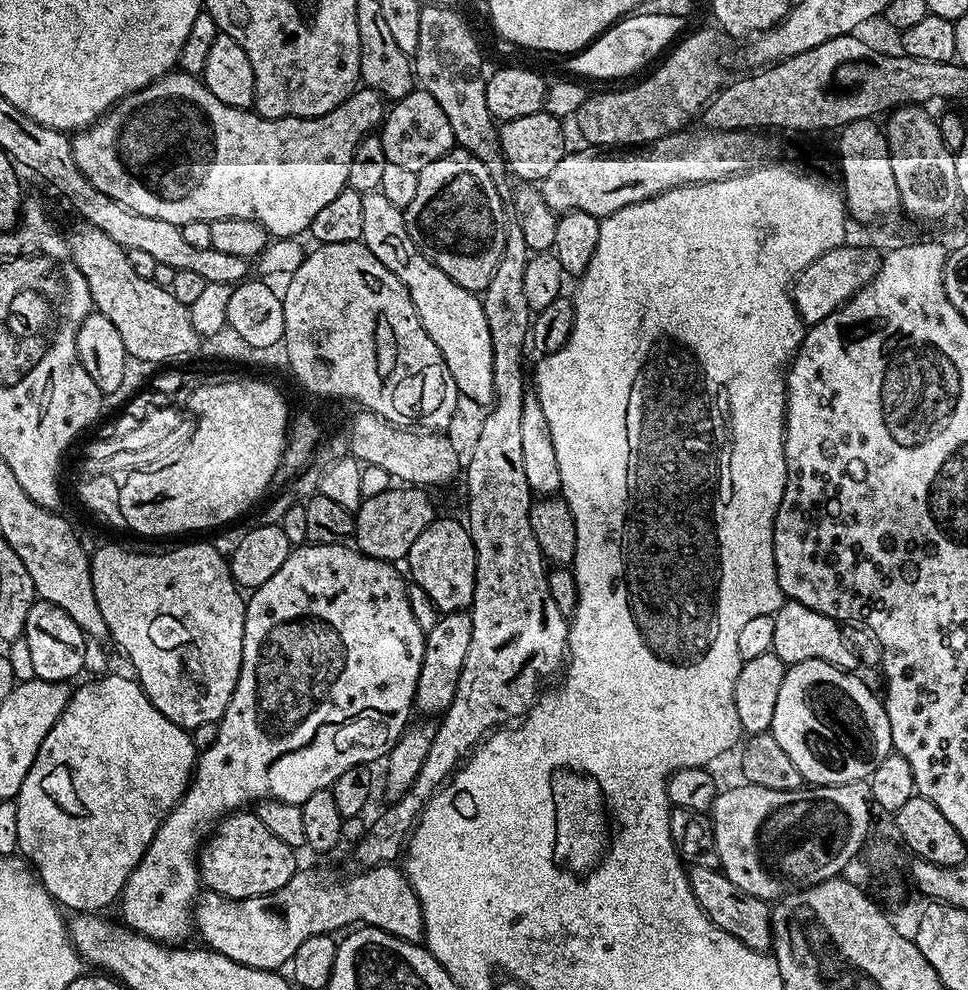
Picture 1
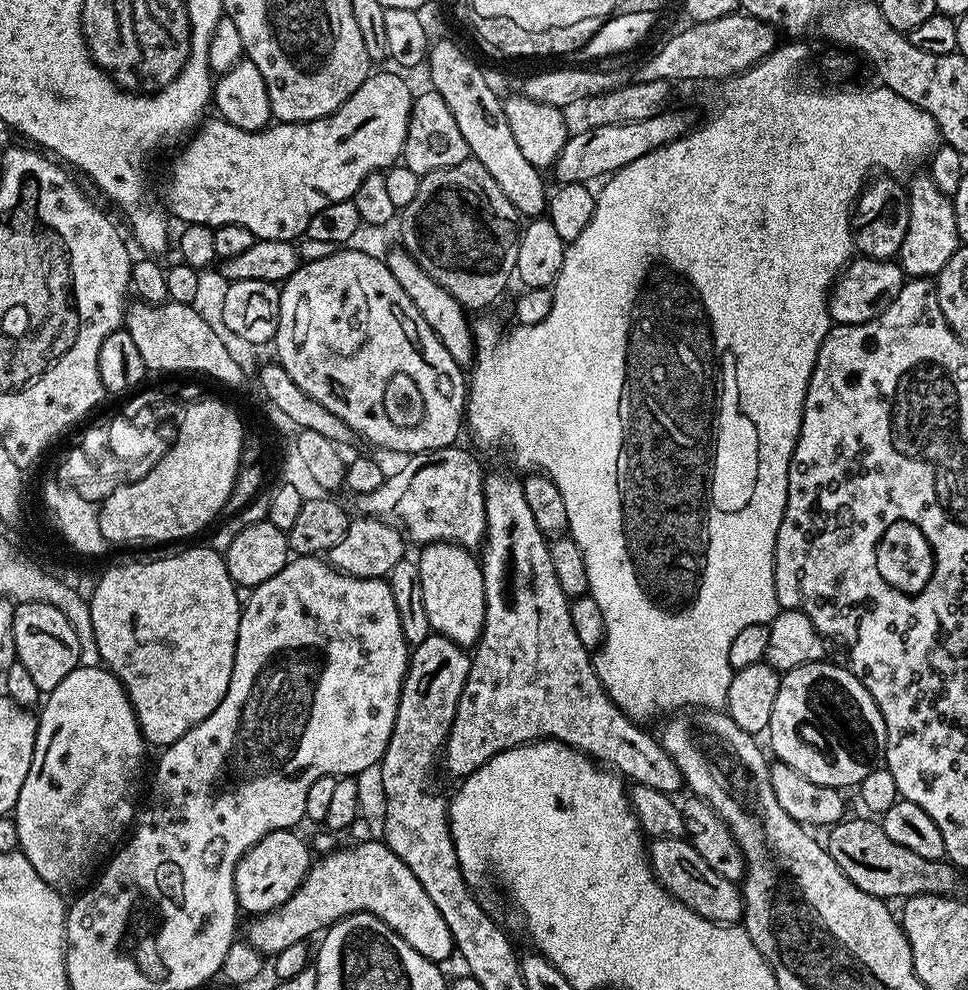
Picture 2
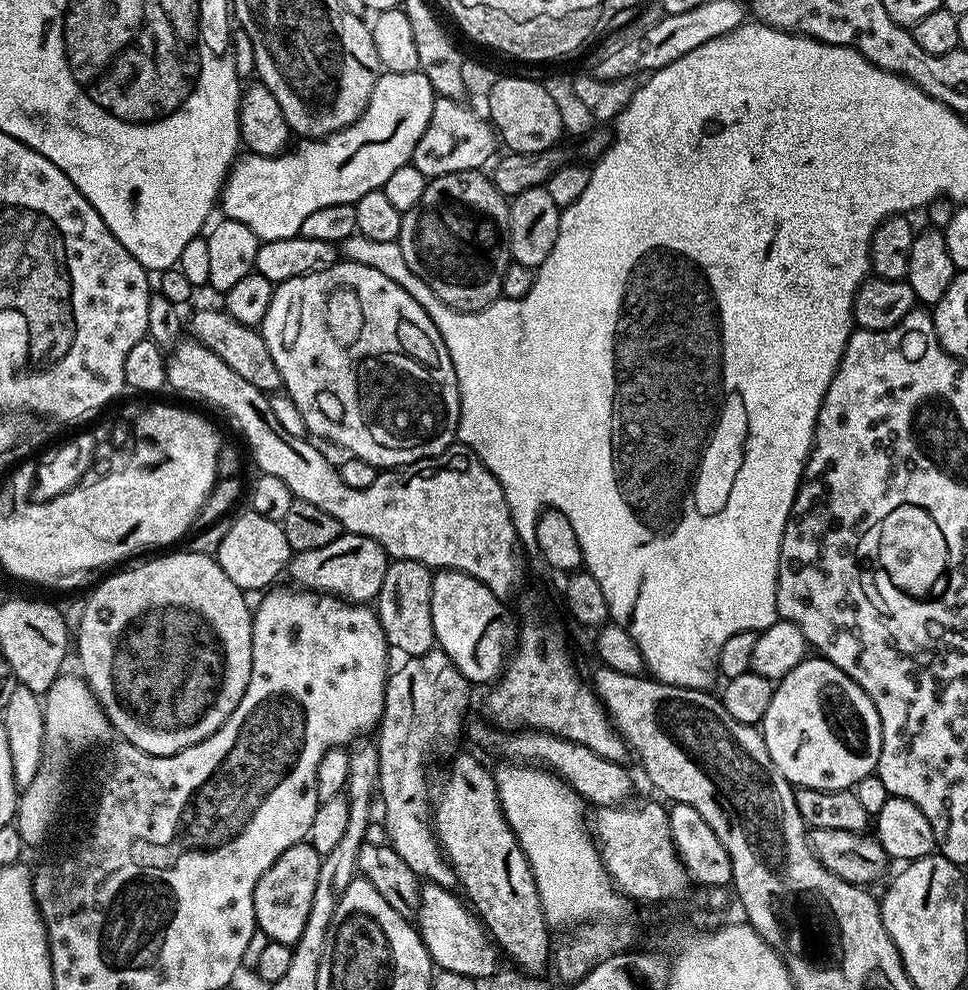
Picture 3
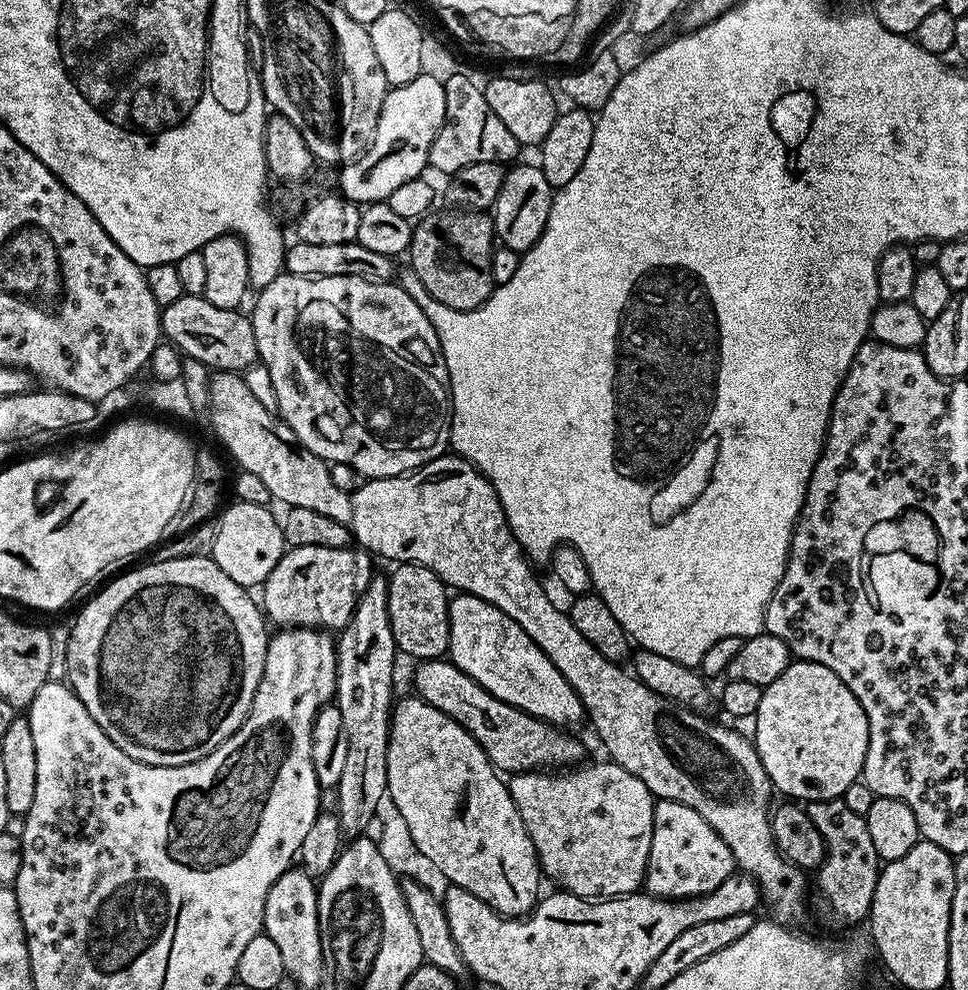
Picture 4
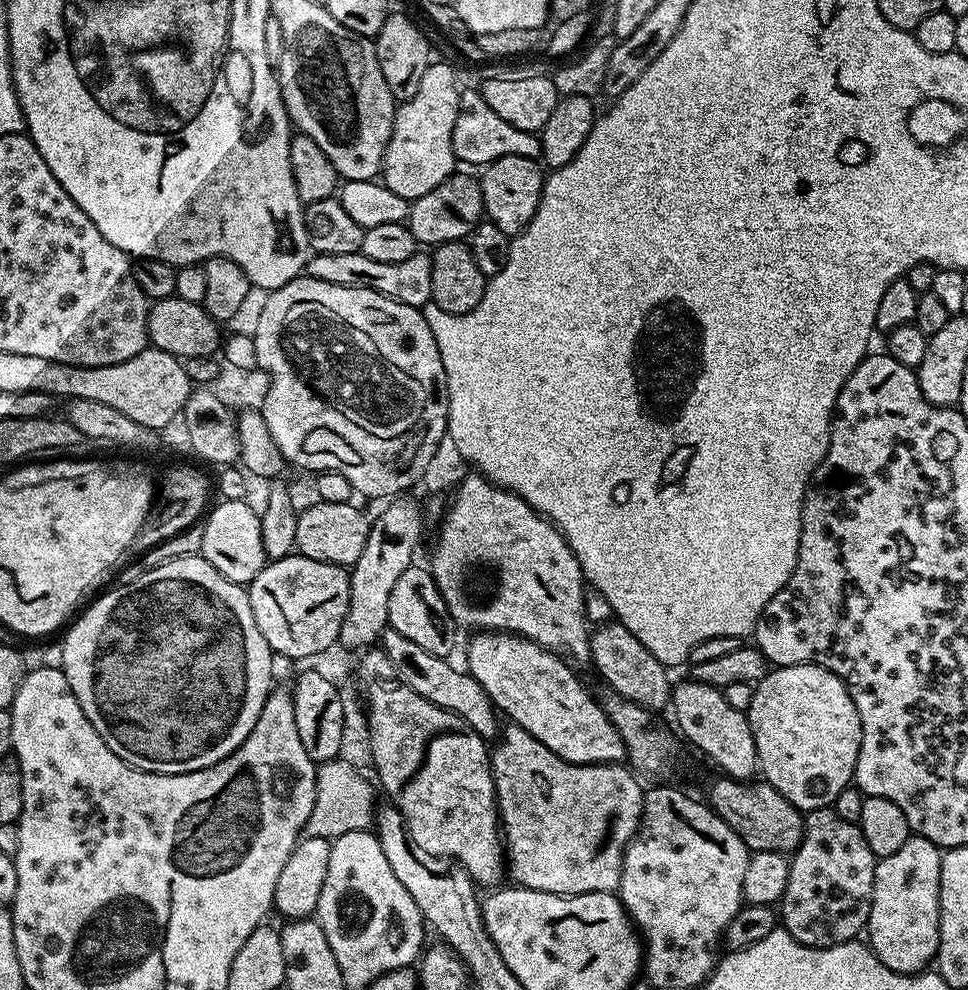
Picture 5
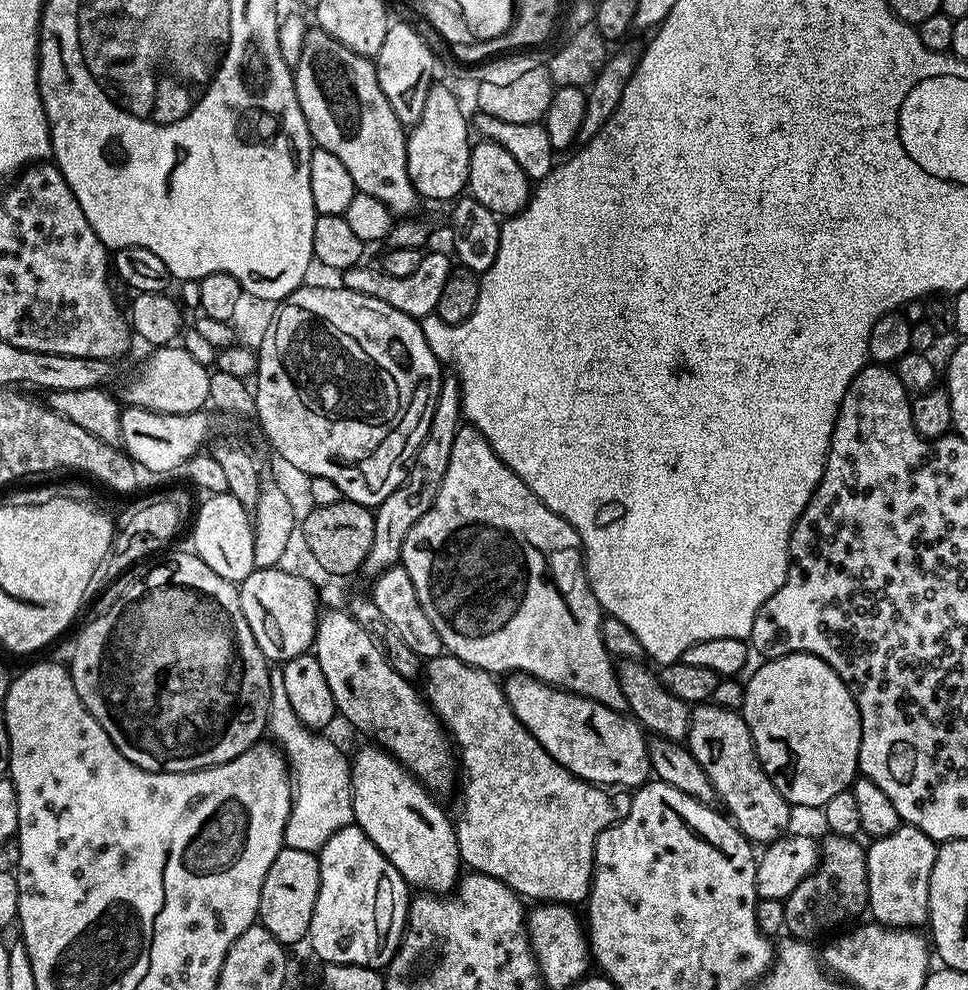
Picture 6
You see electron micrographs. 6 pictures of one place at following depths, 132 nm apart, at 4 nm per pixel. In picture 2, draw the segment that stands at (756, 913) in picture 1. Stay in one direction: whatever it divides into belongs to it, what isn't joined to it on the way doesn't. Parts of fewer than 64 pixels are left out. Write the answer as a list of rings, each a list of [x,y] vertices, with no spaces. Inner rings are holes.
[[[656,838],[648,848],[648,863],[652,866],[652,873],[660,881],[661,886],[678,902],[682,902],[690,910],[694,910],[702,918],[713,920],[715,924],[735,925],[744,914],[744,897],[737,881],[722,878],[718,870],[710,870],[708,863],[703,860],[702,854],[692,848],[691,843],[684,838]]]

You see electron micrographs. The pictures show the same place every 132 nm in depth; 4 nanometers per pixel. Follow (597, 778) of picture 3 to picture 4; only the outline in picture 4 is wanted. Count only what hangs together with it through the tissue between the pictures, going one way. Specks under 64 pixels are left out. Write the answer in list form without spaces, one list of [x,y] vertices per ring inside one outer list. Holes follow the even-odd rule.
[[[451,659],[425,660],[415,667],[415,695],[463,726],[474,742],[482,746],[486,758],[497,772],[515,774],[537,770],[568,770],[585,759],[583,742],[572,736],[576,734],[494,698],[494,694],[474,682],[474,678],[466,675]]]

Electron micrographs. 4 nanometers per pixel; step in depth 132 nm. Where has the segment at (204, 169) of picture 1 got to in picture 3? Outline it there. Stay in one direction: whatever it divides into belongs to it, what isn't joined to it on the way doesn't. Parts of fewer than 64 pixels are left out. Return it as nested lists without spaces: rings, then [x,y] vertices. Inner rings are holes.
[[[419,70],[406,74],[384,72],[374,86],[374,94],[370,94],[370,102],[364,113],[340,132],[301,139],[297,148],[289,147],[278,156],[241,155],[229,169],[224,186],[220,189],[218,204],[221,209],[224,207],[223,215],[229,220],[250,226],[250,230],[254,230],[262,242],[281,240],[299,236],[302,222],[306,222],[314,210],[322,210],[322,206],[355,204],[366,194],[381,191],[386,178],[390,178],[394,170],[410,163],[414,146],[418,146],[418,138],[422,138],[422,133],[426,131],[426,122],[430,122],[430,110],[436,97],[430,80]]]

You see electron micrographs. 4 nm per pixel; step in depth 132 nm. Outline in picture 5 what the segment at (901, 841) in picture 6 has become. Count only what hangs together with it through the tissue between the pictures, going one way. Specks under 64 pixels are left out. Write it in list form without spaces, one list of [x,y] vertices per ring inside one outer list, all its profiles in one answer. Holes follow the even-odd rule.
[[[915,834],[908,837],[906,846],[902,850],[894,850],[894,854],[881,856],[877,859],[874,870],[874,894],[872,895],[872,905],[870,906],[870,918],[866,925],[866,943],[875,956],[882,961],[892,972],[902,972],[905,974],[915,974],[925,971],[935,961],[936,952],[940,949],[940,858],[942,852],[934,842]]]

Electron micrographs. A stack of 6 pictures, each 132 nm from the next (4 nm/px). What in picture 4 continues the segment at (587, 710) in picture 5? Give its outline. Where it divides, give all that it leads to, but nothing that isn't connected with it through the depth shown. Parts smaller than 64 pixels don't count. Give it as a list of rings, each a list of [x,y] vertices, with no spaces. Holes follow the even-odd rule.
[[[461,592],[449,599],[448,621],[450,622],[450,642],[447,655],[452,663],[457,664],[466,675],[474,678],[474,682],[478,682],[487,692],[494,694],[494,698],[565,730],[575,729],[575,724],[580,719],[585,719],[584,703],[578,698],[576,691],[568,685],[566,678],[558,674],[558,666],[554,666],[554,662],[550,662],[550,658],[546,658],[542,650],[538,650],[530,634],[526,634],[526,630],[522,630],[522,626],[518,626],[514,618],[502,614],[498,606],[477,596],[471,596],[468,592]]]

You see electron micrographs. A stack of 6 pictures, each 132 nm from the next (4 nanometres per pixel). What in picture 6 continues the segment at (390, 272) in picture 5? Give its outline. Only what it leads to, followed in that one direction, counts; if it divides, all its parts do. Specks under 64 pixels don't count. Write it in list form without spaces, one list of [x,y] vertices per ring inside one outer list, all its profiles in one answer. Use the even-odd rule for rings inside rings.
[[[425,251],[418,262],[418,270],[414,270],[414,274],[406,274],[406,278],[394,278],[379,267],[345,268],[342,272],[344,276],[342,284],[343,287],[354,290],[358,294],[378,298],[378,302],[386,302],[386,306],[394,306],[394,310],[402,310],[402,314],[410,314],[415,320],[423,321],[424,317],[435,313],[438,298],[442,298],[442,290],[446,286],[446,278],[450,278],[454,267],[453,257],[447,251],[445,252]]]

